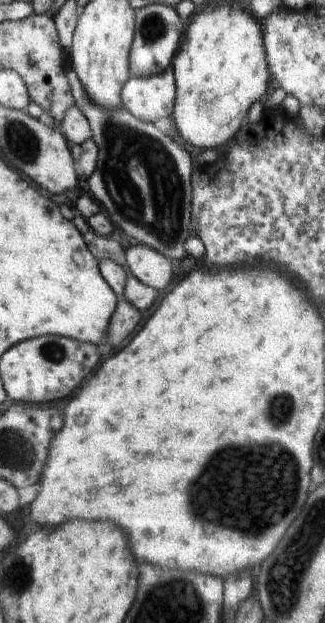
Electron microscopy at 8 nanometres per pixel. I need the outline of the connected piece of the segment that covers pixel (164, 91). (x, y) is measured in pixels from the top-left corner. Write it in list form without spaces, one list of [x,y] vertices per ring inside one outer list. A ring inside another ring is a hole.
[[[172,65],[163,73],[151,77],[130,77],[121,89],[121,107],[127,109],[133,117],[157,123],[159,119],[172,119],[174,101],[176,96],[176,83]]]

